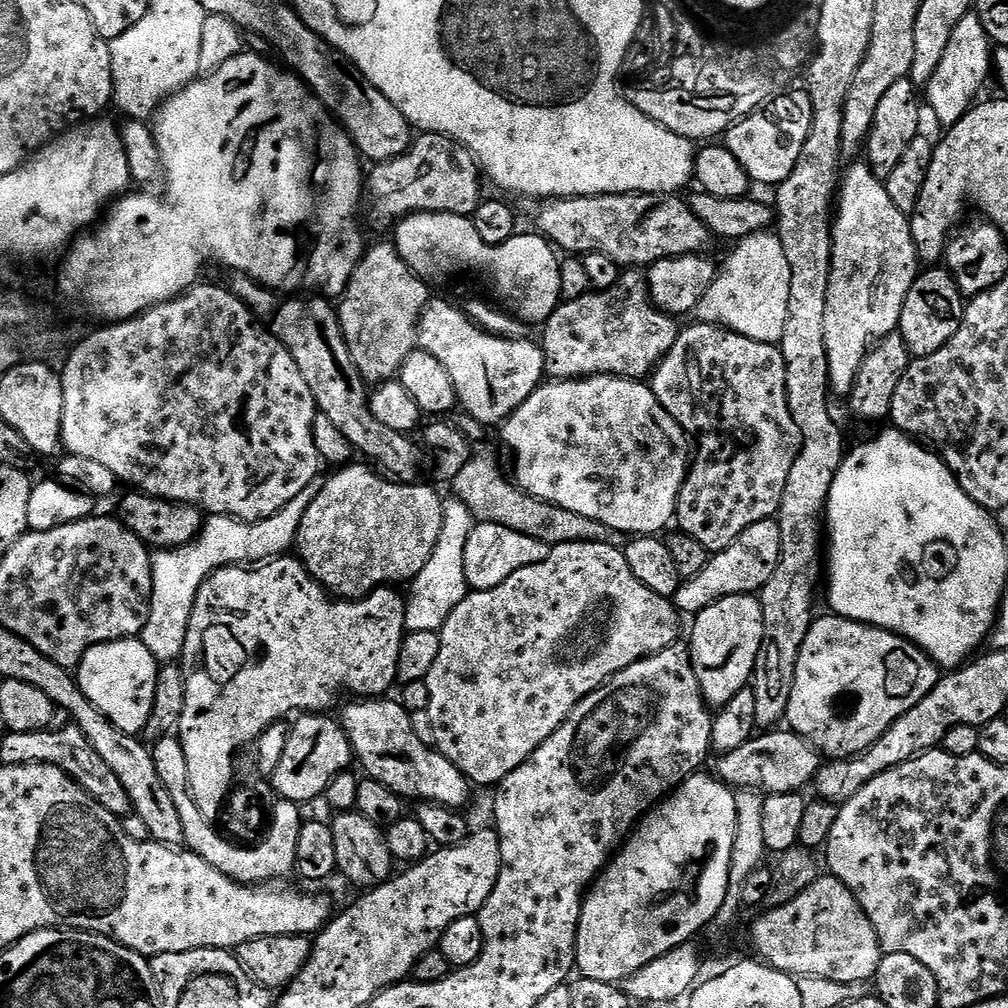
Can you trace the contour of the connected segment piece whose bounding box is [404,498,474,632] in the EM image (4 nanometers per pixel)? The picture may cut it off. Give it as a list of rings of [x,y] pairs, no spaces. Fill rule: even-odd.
[[[455,498],[444,500],[444,517],[442,518],[442,534],[438,534],[438,546],[434,546],[434,554],[430,554],[430,562],[422,566],[422,570],[411,581],[406,592],[404,605],[404,626],[408,632],[430,630],[439,632],[440,627],[450,618],[454,606],[462,602],[470,591],[466,578],[466,542],[470,538],[474,521],[470,510]]]

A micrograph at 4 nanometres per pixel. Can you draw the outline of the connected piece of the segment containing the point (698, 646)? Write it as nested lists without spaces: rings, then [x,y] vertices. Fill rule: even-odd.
[[[755,595],[722,598],[714,602],[714,606],[706,606],[691,624],[690,651],[694,674],[704,695],[704,703],[719,710],[738,694],[738,690],[749,687],[758,662],[758,650],[762,650],[762,606]]]

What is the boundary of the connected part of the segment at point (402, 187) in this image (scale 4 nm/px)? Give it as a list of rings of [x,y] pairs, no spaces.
[[[420,132],[401,156],[375,165],[366,176],[366,212],[376,228],[393,225],[415,212],[445,212],[471,217],[480,204],[482,168],[472,151],[440,132]]]

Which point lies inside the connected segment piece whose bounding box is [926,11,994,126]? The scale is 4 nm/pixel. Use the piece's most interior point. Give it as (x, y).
(967, 61)

